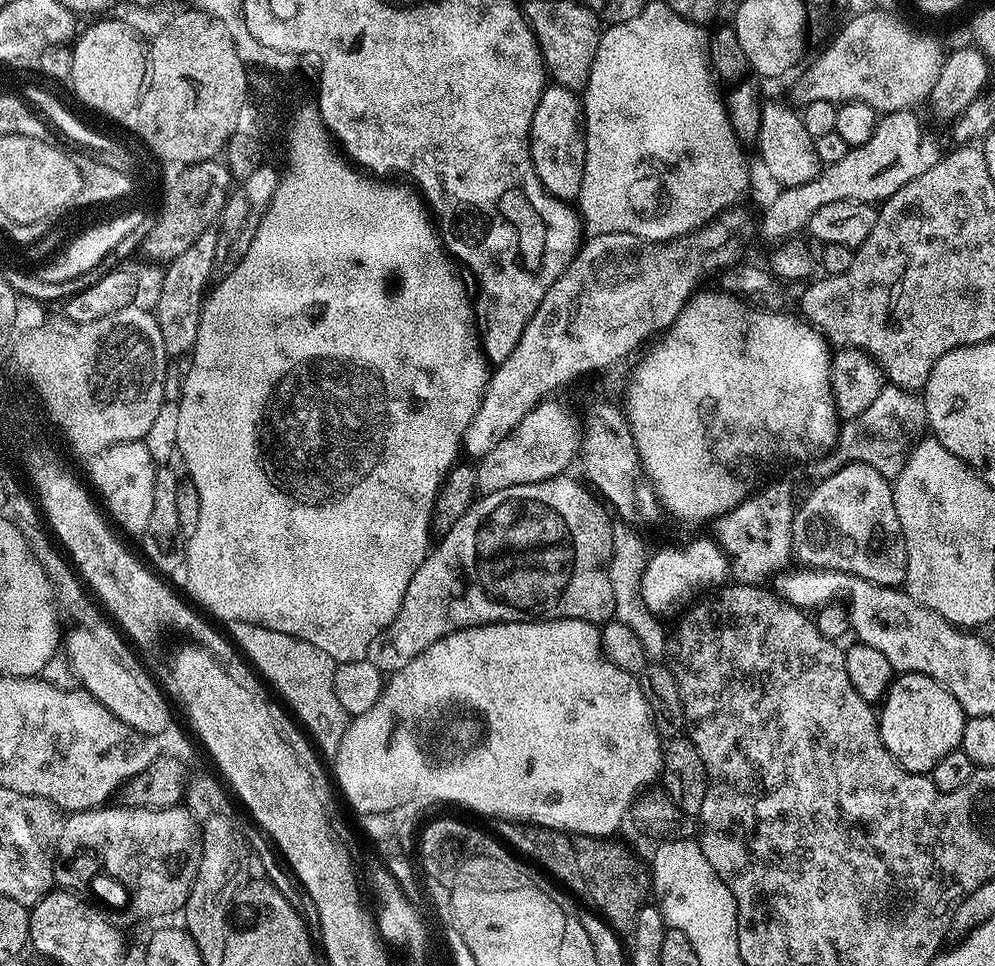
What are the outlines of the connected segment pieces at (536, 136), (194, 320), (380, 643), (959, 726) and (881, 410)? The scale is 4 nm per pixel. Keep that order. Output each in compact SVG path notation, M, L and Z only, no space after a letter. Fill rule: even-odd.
M555 82L549 83L545 87L544 93L538 98L538 106L534 106L534 116L530 118L528 157L541 187L555 200L572 202L579 197L582 186L582 170L584 169L584 133L582 131L582 106L573 89L564 88Z
M209 230L201 234L198 242L194 242L194 246L182 250L178 258L167 261L162 278L162 294L158 298L154 311L158 326L162 330L162 342L166 346L169 357L187 357L196 345L200 311L204 308L206 293L213 283L212 271L217 271L218 268L217 254L218 231Z
M565 474L542 482L510 486L510 490L498 490L489 496L481 495L479 498L473 499L472 505L466 510L466 514L462 514L462 518L458 518L458 522L454 522L454 526L450 526L450 530L437 539L440 540L437 544L435 541L434 547L422 562L422 566L418 566L418 570L414 570L414 578L410 578L410 586L406 586L402 606L398 610L394 622L383 628L378 634L378 638L374 638L374 642L370 642L370 650L366 653L366 659L382 670L395 670L406 666L406 662L418 658L418 654L422 654L422 650L426 650L444 636L449 636L452 632L459 632L461 628L481 628L484 624L509 624L515 620L525 622L530 620L603 621L613 611L610 578L608 577L612 520L605 505L591 491L588 491L589 493L584 492L585 485L579 479L577 479L578 481L571 480L570 477L571 475Z
M917 672L899 673L888 687L888 692L884 695L878 708L880 737L886 750L890 750L892 757L906 770L921 774L931 773L932 768L938 766L938 762L942 762L942 758L946 758L946 754L950 754L955 748L960 747L965 719L962 706L958 706L954 694L950 694L934 678L923 676Z
M886 384L882 393L870 402L869 409L864 410L858 418L841 425L836 445L828 460L831 464L829 467L836 471L844 469L848 464L864 464L873 467L883 477L894 480L926 427L923 399L917 393Z

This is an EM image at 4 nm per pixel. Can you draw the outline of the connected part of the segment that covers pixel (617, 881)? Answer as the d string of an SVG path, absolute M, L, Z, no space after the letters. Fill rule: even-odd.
M576 836L576 857L578 870L584 879L586 896L593 900L595 911L618 934L631 933L638 910L649 899L650 872L628 848L623 848L612 838L602 836ZM596 903L596 904L595 904Z

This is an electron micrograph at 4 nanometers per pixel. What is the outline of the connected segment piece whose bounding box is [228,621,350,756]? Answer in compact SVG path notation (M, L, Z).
M229 621L229 637L239 651L249 660L255 671L276 688L277 692L292 708L291 713L305 728L311 739L326 752L335 755L350 723L348 712L344 711L338 696L334 693L333 676L336 661L304 639L270 630L261 624Z

